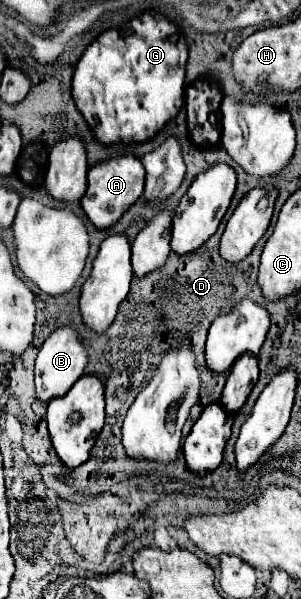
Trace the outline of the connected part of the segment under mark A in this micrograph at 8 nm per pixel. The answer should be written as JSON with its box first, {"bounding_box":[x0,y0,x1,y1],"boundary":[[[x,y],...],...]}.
{"bounding_box":[81,155,145,229],"boundary":[[[133,155],[113,157],[111,161],[99,163],[89,169],[87,191],[81,197],[81,209],[97,229],[107,229],[115,221],[119,221],[119,217],[141,197],[143,183],[145,183],[145,169],[137,157]]]}

